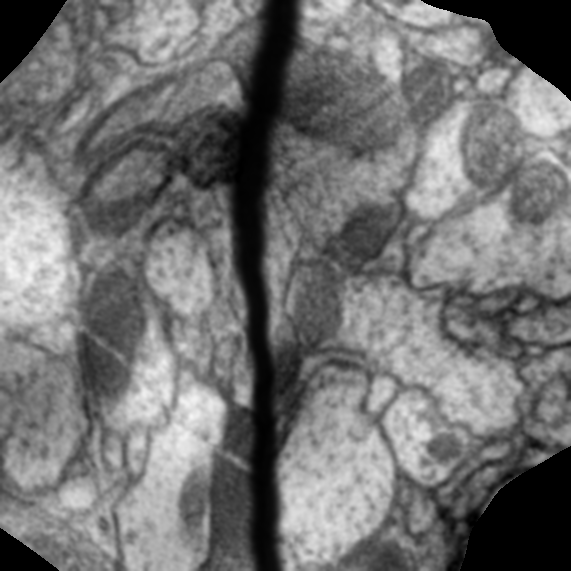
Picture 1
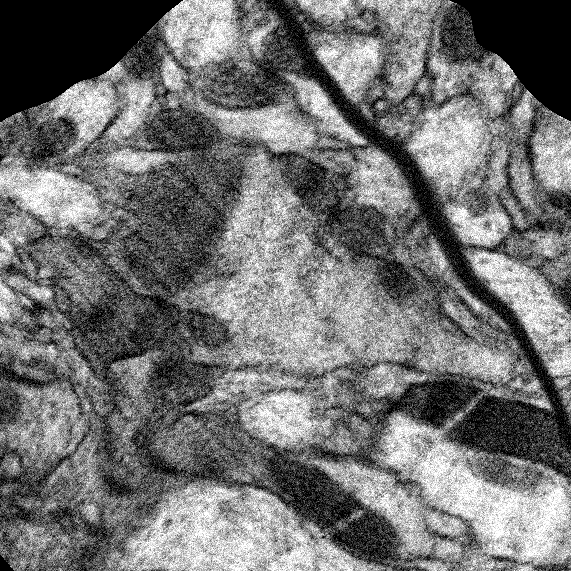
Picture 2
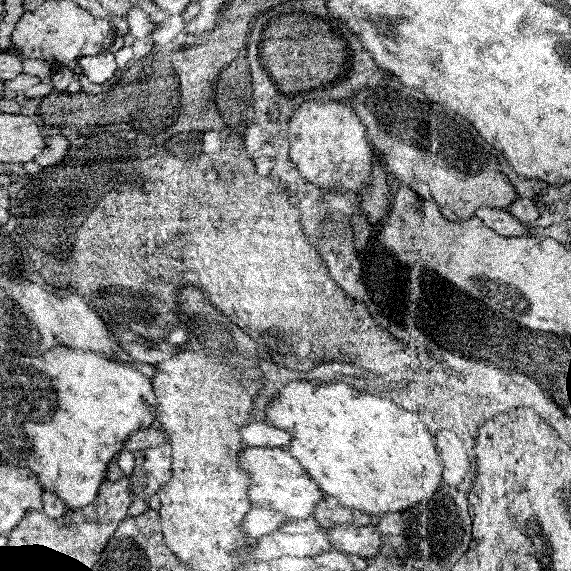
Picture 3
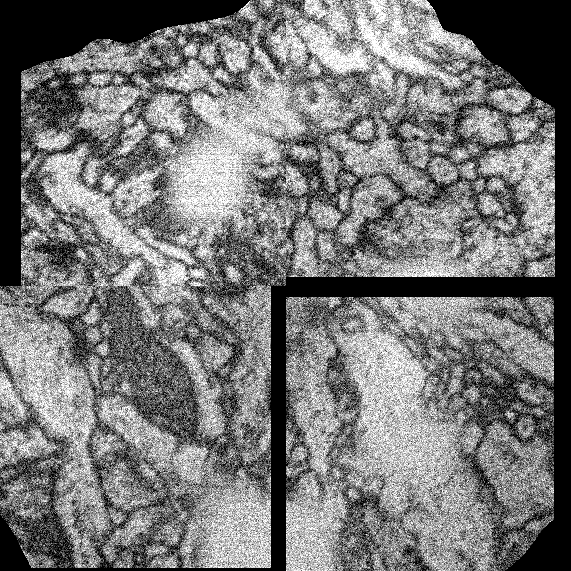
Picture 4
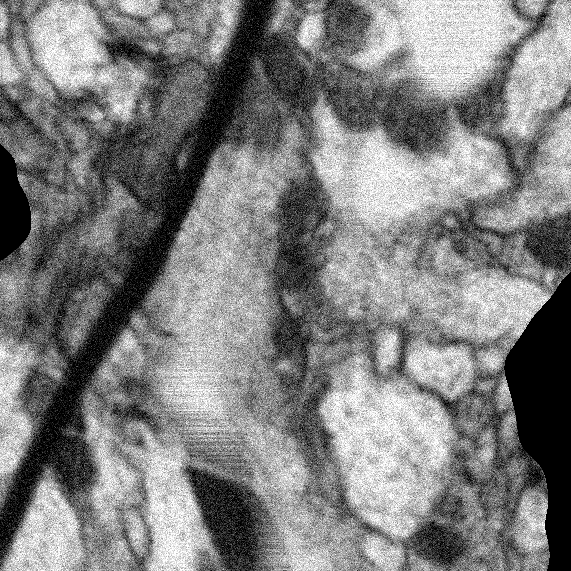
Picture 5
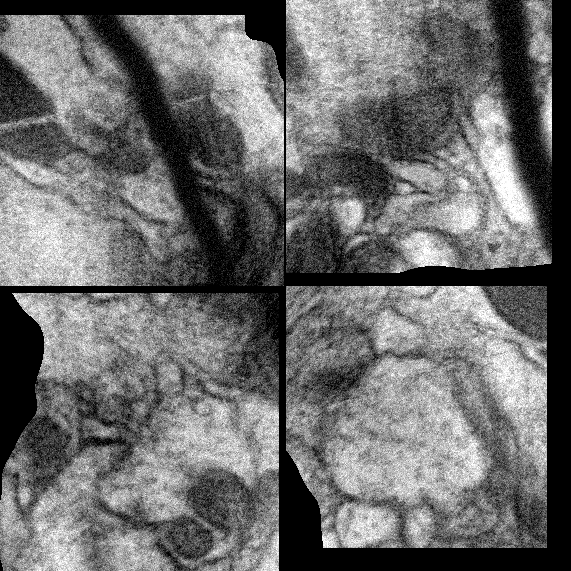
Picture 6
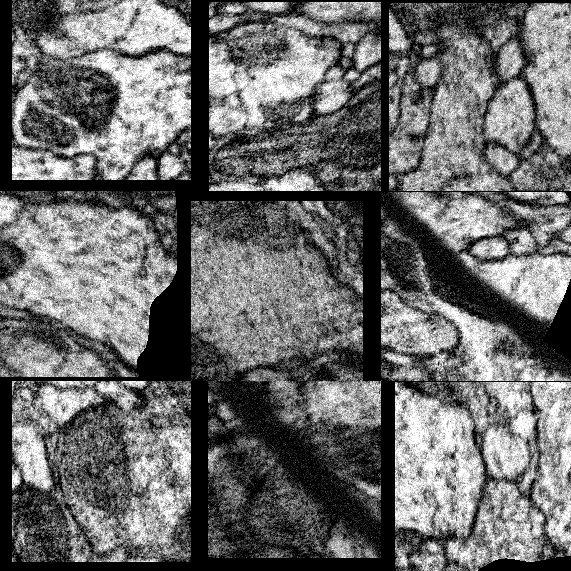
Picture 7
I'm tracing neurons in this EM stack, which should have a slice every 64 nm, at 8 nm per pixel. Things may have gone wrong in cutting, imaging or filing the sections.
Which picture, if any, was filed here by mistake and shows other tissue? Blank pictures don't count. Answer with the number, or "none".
4

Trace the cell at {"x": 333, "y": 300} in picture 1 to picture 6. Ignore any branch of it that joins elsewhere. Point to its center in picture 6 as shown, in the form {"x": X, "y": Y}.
{"x": 49, "y": 334}

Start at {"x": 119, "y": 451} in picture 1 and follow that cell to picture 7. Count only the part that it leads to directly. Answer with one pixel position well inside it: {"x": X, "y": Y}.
{"x": 522, "y": 243}

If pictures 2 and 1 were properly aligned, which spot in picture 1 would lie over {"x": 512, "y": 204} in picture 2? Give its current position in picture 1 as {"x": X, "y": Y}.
{"x": 458, "y": 480}

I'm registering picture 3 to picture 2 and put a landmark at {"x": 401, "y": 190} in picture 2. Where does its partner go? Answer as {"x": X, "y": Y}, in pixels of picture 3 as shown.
{"x": 211, "y": 390}

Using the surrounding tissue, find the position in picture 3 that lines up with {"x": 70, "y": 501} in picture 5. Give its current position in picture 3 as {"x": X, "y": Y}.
{"x": 509, "y": 161}

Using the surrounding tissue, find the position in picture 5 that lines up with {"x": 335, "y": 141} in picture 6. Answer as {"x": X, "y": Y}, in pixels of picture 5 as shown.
{"x": 291, "y": 122}

